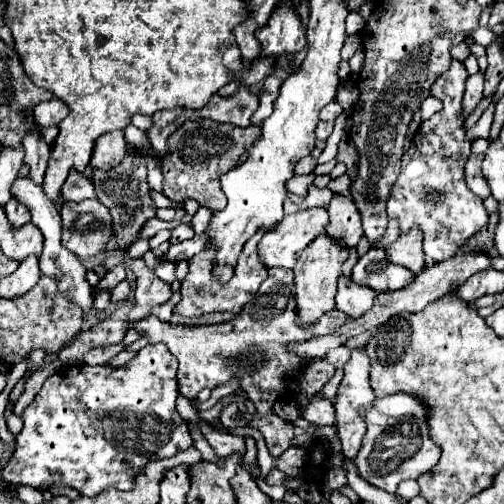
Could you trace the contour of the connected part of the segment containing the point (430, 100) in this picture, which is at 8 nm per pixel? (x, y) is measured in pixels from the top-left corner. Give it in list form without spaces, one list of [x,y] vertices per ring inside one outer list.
[[[430,96],[422,103],[422,117],[426,119],[426,117],[430,117],[430,115],[441,111],[442,107],[442,102],[439,99]]]

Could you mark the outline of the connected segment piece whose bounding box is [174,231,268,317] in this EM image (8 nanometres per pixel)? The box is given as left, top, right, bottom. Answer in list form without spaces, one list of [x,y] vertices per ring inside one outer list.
[[[258,231],[252,239],[248,239],[248,243],[242,249],[242,255],[238,257],[238,265],[234,269],[234,277],[230,279],[230,283],[220,285],[218,279],[214,279],[212,275],[212,259],[216,255],[214,249],[204,249],[198,255],[194,255],[188,263],[190,263],[190,273],[186,275],[186,279],[180,285],[180,303],[174,307],[174,313],[180,313],[182,317],[200,317],[206,313],[216,313],[216,311],[230,311],[234,315],[238,315],[242,311],[242,307],[258,293],[260,283],[268,277],[266,267],[262,267],[262,263],[258,261],[258,253],[256,253],[256,245],[262,239],[262,231]]]

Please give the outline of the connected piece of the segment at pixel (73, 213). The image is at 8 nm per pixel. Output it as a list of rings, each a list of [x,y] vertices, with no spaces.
[[[98,199],[62,203],[62,245],[78,257],[98,257],[112,237],[112,217]]]

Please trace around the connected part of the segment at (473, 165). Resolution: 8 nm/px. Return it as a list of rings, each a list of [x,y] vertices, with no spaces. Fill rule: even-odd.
[[[470,155],[470,159],[466,161],[466,183],[468,187],[482,199],[486,199],[490,195],[490,187],[482,175],[482,169],[480,169],[480,163],[482,163],[482,157],[484,155]]]

